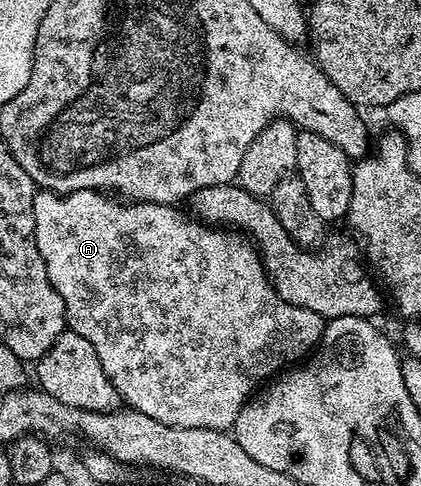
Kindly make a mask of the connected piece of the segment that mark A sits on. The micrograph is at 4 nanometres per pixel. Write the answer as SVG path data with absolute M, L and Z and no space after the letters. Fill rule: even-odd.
M40 189L34 197L34 233L38 253L42 253L50 285L58 289L58 297L62 297L64 302L67 326L78 333L78 337L86 337L86 341L94 345L94 353L98 353L98 361L102 361L106 377L110 377L114 389L118 389L121 400L131 410L146 413L146 417L154 417L154 421L162 421L162 425L231 432L236 426L238 413L253 398L257 390L256 383L263 384L289 365L299 364L319 344L326 321L319 311L290 305L272 288L272 280L264 270L260 252L243 234L201 223L187 214L184 216L180 209L179 206L166 203L117 201L111 194L102 191L75 191L69 195L57 195L55 191Z

